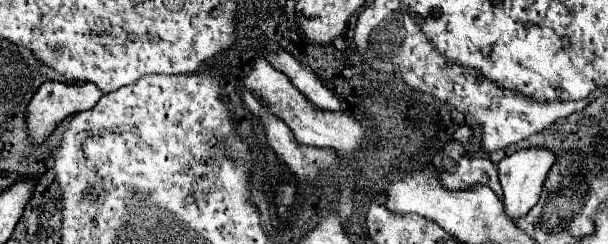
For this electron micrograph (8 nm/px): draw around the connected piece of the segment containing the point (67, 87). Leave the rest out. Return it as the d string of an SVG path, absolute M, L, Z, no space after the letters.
M44 82L28 104L28 112L26 112L28 134L32 136L34 142L44 140L64 118L68 118L78 110L92 108L92 104L96 104L102 95L100 89L92 82L78 84L78 86L66 82Z

